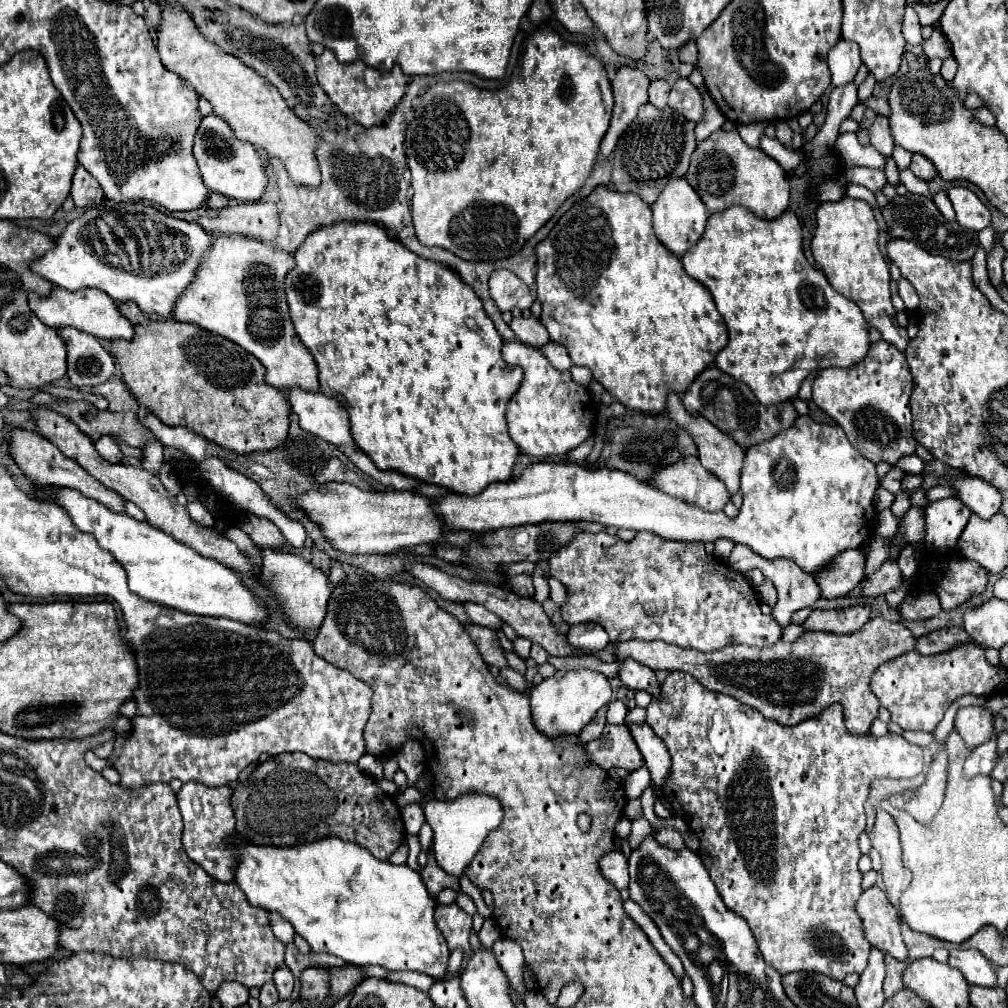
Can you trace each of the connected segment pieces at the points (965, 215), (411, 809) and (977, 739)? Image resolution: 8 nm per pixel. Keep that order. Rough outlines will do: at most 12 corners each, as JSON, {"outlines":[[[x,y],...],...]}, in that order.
{"outlines":[[[952,187],[948,199],[962,227],[980,231],[990,211],[970,189]],[[420,803],[402,809],[404,829],[416,835],[422,827],[424,809]],[[962,707],[956,731],[968,747],[992,735],[992,713]]]}

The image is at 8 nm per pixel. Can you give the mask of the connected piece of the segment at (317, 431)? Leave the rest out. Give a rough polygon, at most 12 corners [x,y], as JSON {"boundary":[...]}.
{"boundary":[[292,387],[300,427],[340,447],[354,445],[346,409],[322,391]]}

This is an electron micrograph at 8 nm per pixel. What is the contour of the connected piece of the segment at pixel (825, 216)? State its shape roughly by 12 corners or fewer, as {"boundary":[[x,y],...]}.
{"boundary":[[862,199],[818,207],[812,255],[904,351],[878,223]]}

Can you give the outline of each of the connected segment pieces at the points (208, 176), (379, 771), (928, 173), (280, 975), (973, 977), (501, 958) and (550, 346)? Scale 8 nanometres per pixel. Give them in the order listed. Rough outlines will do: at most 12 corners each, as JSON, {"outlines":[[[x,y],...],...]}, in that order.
{"outlines":[[[218,115],[202,119],[194,157],[212,193],[258,201],[266,165]],[[364,755],[358,767],[375,779],[384,778],[383,762]],[[924,155],[912,157],[910,171],[924,181],[938,175],[936,167]],[[286,963],[276,969],[274,983],[280,999],[294,989],[294,975]],[[954,947],[948,965],[970,985],[996,987],[994,967],[980,951]],[[500,937],[494,947],[502,971],[524,997],[524,955],[516,941]],[[548,341],[542,353],[558,371],[572,367],[568,349]]]}

